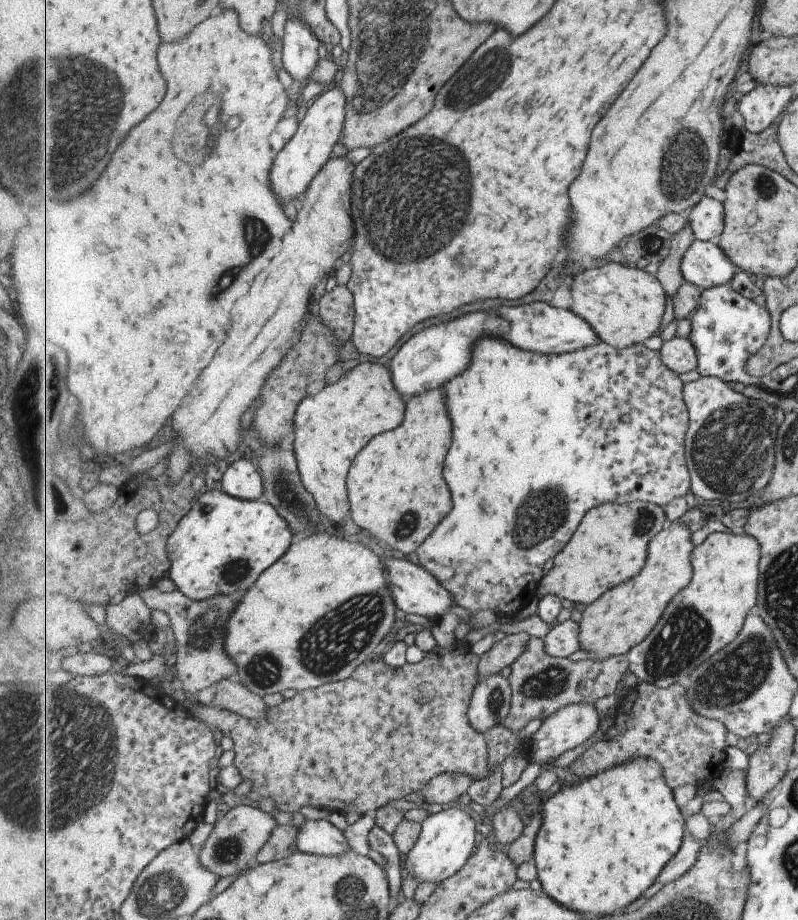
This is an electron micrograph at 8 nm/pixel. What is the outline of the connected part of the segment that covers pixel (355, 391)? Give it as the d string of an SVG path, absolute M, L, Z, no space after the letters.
M365 361L299 404L292 446L305 488L313 494L323 515L333 523L341 522L351 512L347 474L355 456L373 436L399 428L406 419L407 402L401 397L391 368Z

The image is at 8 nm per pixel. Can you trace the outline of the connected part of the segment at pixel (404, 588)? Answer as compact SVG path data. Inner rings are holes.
M381 556L381 558L385 560L391 594L395 598L395 604L398 604L401 614L417 614L417 616L424 616L433 623L443 618L443 616L447 616L455 607L459 607L455 602L453 594L425 567L392 556Z

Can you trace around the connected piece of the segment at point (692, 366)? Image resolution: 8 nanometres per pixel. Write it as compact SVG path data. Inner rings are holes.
M675 336L662 342L658 351L661 352L663 364L678 374L693 372L699 366L698 352L690 339Z

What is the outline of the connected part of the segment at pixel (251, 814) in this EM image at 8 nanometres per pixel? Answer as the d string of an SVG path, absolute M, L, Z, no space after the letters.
M240 801L238 806L230 809L222 819L214 823L211 836L200 847L201 864L218 874L220 879L231 874L240 874L254 862L277 826L273 814L263 812L257 805Z

